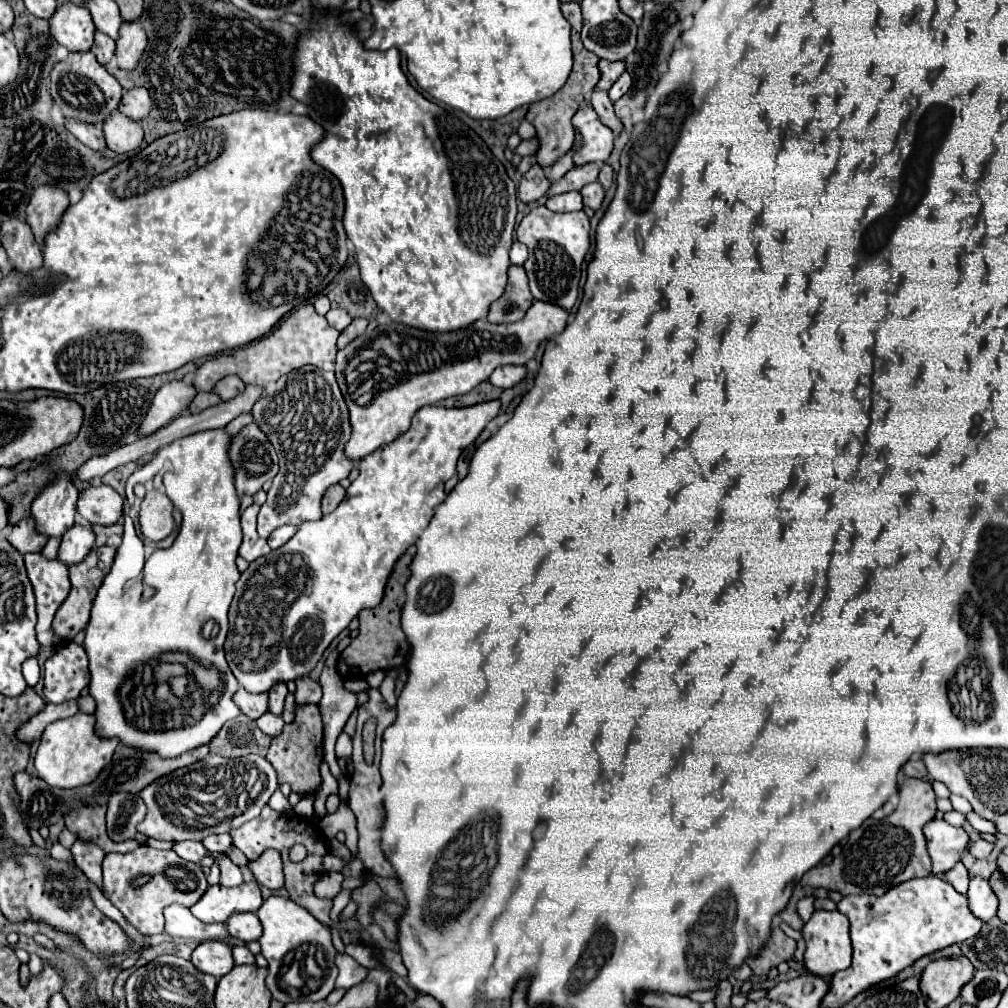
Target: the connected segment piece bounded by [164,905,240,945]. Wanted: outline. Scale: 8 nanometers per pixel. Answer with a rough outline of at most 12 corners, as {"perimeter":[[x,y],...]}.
{"perimeter":[[188,907],[164,909],[166,933],[198,941],[230,937],[224,923],[202,923]]}

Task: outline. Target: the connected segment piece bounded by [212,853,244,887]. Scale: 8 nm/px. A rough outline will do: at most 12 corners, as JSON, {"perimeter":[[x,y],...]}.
{"perimeter":[[212,853],[220,867],[220,883],[244,883],[242,871],[226,853]]}

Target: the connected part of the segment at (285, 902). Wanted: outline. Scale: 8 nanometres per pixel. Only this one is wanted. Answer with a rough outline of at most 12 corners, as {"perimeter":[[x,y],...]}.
{"perimeter":[[272,895],[256,911],[274,999],[322,1001],[330,929]]}

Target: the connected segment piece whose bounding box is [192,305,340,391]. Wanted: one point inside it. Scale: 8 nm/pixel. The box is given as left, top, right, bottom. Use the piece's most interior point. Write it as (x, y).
(303, 336)

